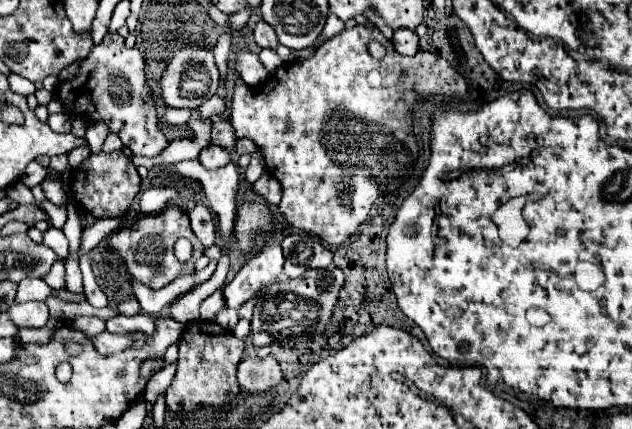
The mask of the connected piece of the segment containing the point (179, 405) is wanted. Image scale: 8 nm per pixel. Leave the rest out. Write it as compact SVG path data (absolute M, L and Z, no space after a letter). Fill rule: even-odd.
M215 322L187 324L179 340L179 366L177 374L167 388L167 408L173 412L191 410L197 404L221 406L231 402L239 394L237 364L243 356L243 340L235 338L229 330L223 330Z

